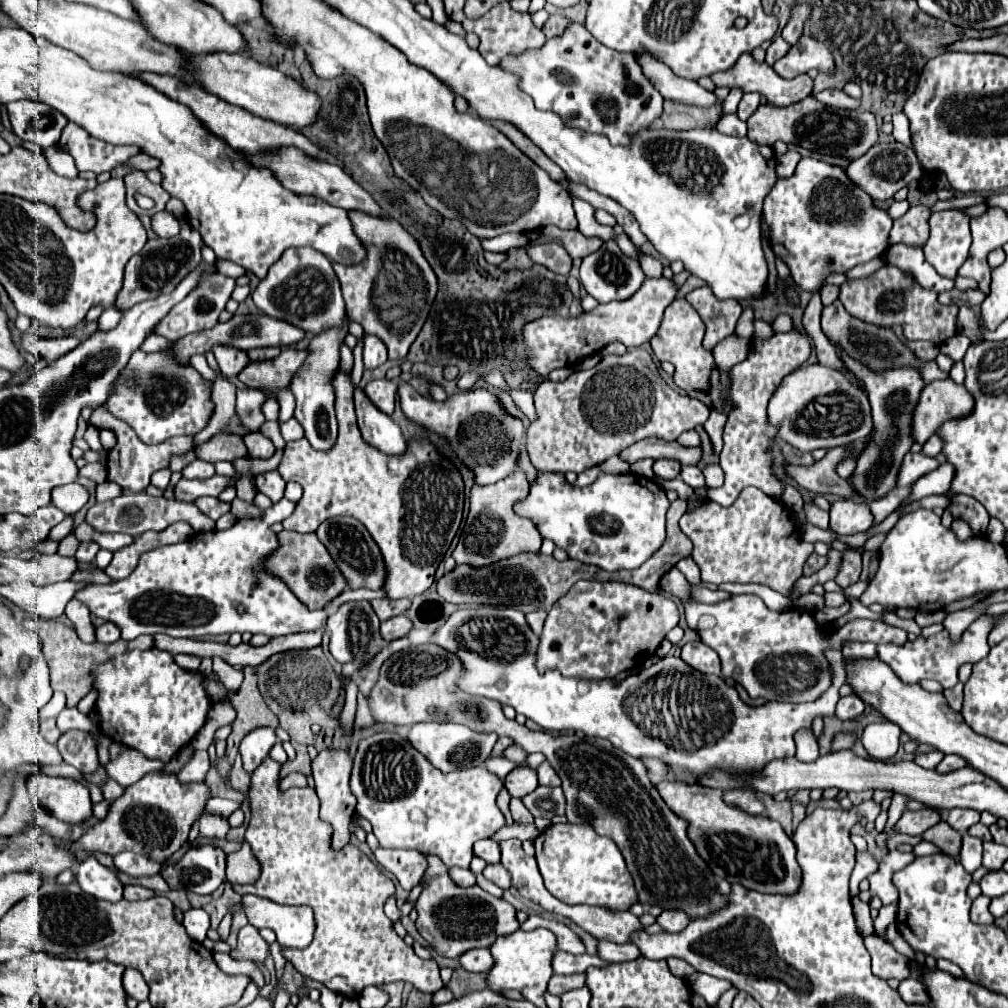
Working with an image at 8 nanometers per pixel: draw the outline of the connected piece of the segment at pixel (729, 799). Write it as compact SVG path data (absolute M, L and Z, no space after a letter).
M731 789L731 791L725 791L723 793L723 801L727 805L733 805L733 807L739 807L741 811L749 813L749 815L763 815L765 813L765 807L763 803L757 799L757 795L749 789Z

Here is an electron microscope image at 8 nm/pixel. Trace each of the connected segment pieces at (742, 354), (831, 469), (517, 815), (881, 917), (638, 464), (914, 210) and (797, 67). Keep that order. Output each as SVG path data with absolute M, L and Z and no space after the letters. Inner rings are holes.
M731 335L729 339L721 341L715 349L713 349L713 357L717 367L721 369L721 385L723 389L729 389L729 371L745 361L747 353L749 353L749 339L743 339L739 335Z
M849 445L827 449L825 457L809 467L805 465L785 465L787 477L791 477L799 487L811 493L833 493L843 499L861 499L857 497L850 480L842 479L837 475L835 467L847 457Z
M511 799L509 809L511 809L515 823L533 823L533 815L529 813L529 809L523 805L521 799Z
M897 903L883 905L883 907L879 909L879 915L877 915L877 919L875 919L875 933L877 933L877 935L881 935L881 937L883 937L885 927L887 927L887 925L891 925L891 923L895 923L897 909L899 909L899 907L897 907Z
M641 459L641 461L635 461L635 463L631 465L631 473L641 475L641 477L647 477L647 479L653 479L655 475L653 475L651 465L653 465L653 459Z
M925 205L909 207L909 211L903 217L893 221L891 245L893 243L907 243L907 245L923 247L923 243L929 237L929 227L927 227L929 215L931 215L929 207L925 207Z
M803 35L799 43L795 43L789 49L789 53L773 65L773 69L785 79L791 79L799 73L807 73L809 69L829 73L833 71L833 59L831 59L829 49L825 49L825 45Z

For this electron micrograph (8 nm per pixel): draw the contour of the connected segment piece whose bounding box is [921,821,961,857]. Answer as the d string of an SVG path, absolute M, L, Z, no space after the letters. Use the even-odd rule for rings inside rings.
M939 821L931 829L927 829L921 837L923 837L923 841L937 845L941 851L945 851L947 855L953 855L953 857L961 849L961 833L955 831L947 821Z

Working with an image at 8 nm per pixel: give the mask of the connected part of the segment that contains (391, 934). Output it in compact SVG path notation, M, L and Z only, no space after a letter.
M267 757L251 775L251 785L247 791L251 821L245 831L245 839L251 843L253 855L261 863L261 875L253 885L237 887L237 891L241 895L257 893L281 905L313 907L317 919L315 937L307 949L291 951L291 955L295 957L295 965L299 965L299 973L321 981L327 989L343 997L357 999L365 987L383 985L391 981L407 981L423 993L439 991L443 987L443 981L439 977L439 965L433 959L419 959L413 947L409 947L401 937L397 937L397 933L393 931L393 923L383 913L385 901L395 893L393 881L379 873L377 865L369 861L365 853L351 849L351 845L341 851L335 851L331 847L331 827L319 821L319 799L315 789L303 787L281 791L279 771L281 763Z

